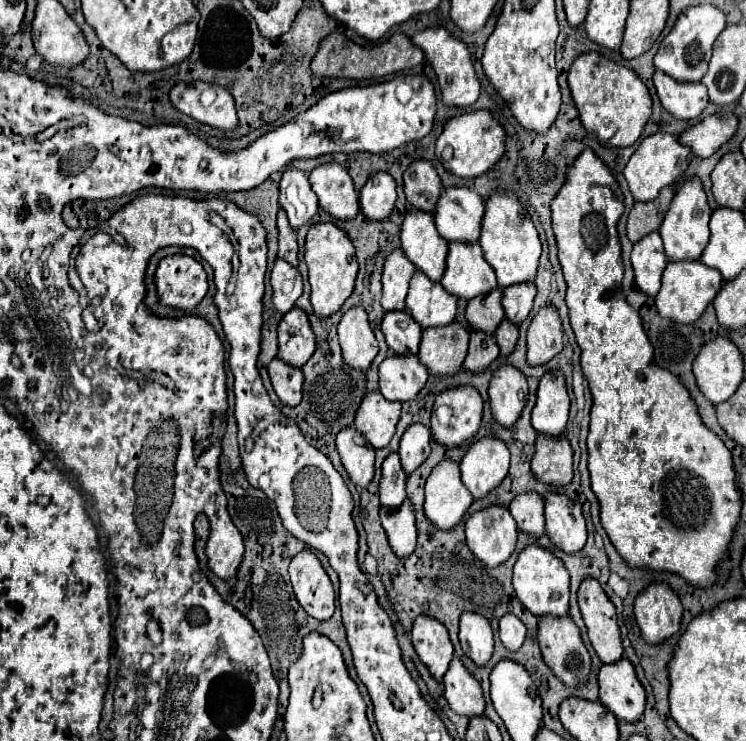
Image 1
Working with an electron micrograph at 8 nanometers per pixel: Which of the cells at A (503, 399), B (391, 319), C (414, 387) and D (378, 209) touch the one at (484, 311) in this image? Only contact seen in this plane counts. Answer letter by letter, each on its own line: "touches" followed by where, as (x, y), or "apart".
A: apart
B: apart
C: apart
D: apart

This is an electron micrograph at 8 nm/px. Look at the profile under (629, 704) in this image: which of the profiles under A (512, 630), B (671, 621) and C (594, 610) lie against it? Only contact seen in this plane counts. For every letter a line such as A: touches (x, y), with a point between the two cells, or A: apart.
A: apart
B: apart
C: touches (614, 662)

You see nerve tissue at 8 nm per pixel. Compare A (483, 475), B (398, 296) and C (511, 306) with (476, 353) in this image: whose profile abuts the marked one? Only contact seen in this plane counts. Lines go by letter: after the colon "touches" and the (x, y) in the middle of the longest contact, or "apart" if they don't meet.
A: apart
B: apart
C: apart

